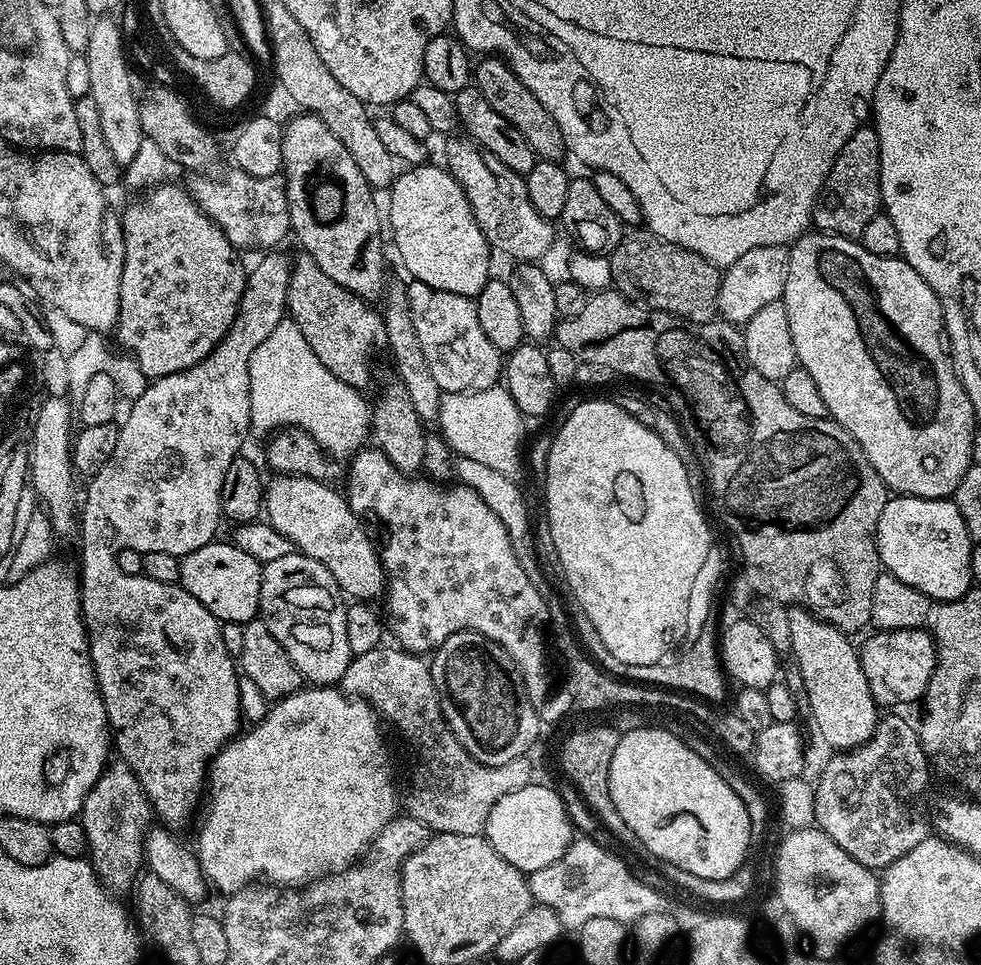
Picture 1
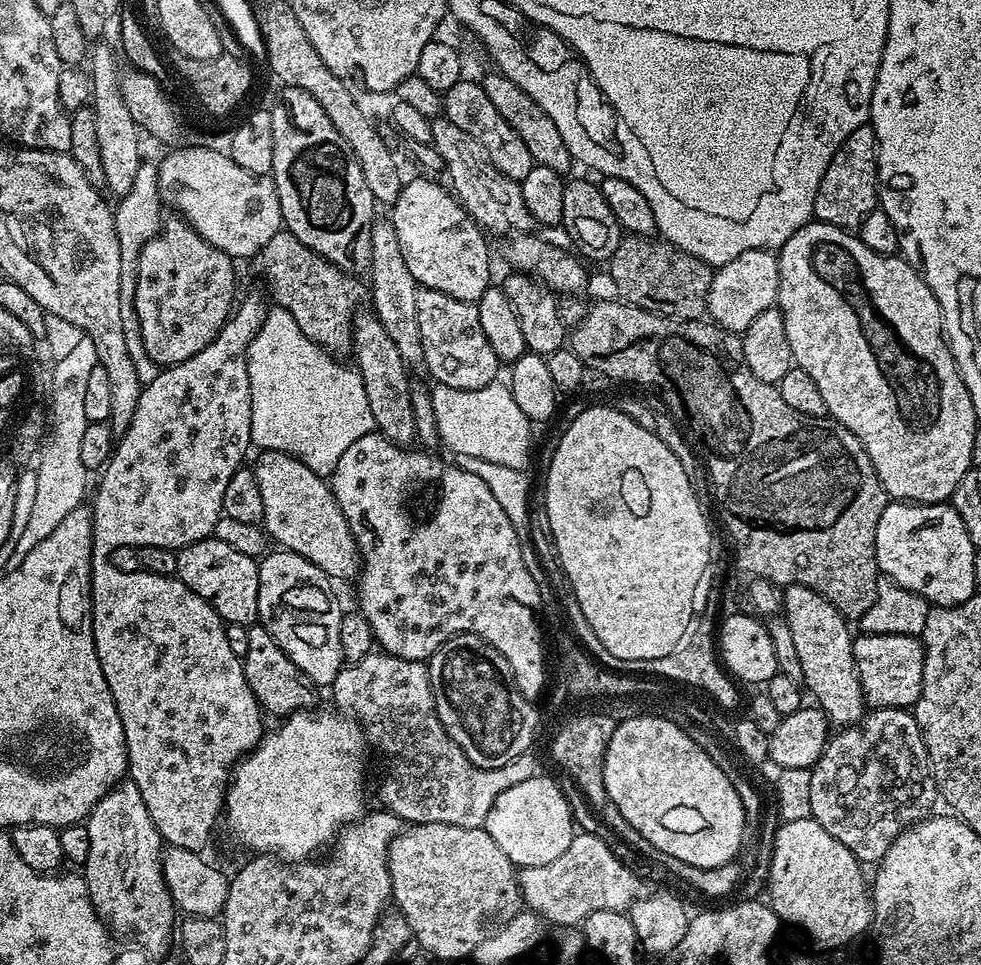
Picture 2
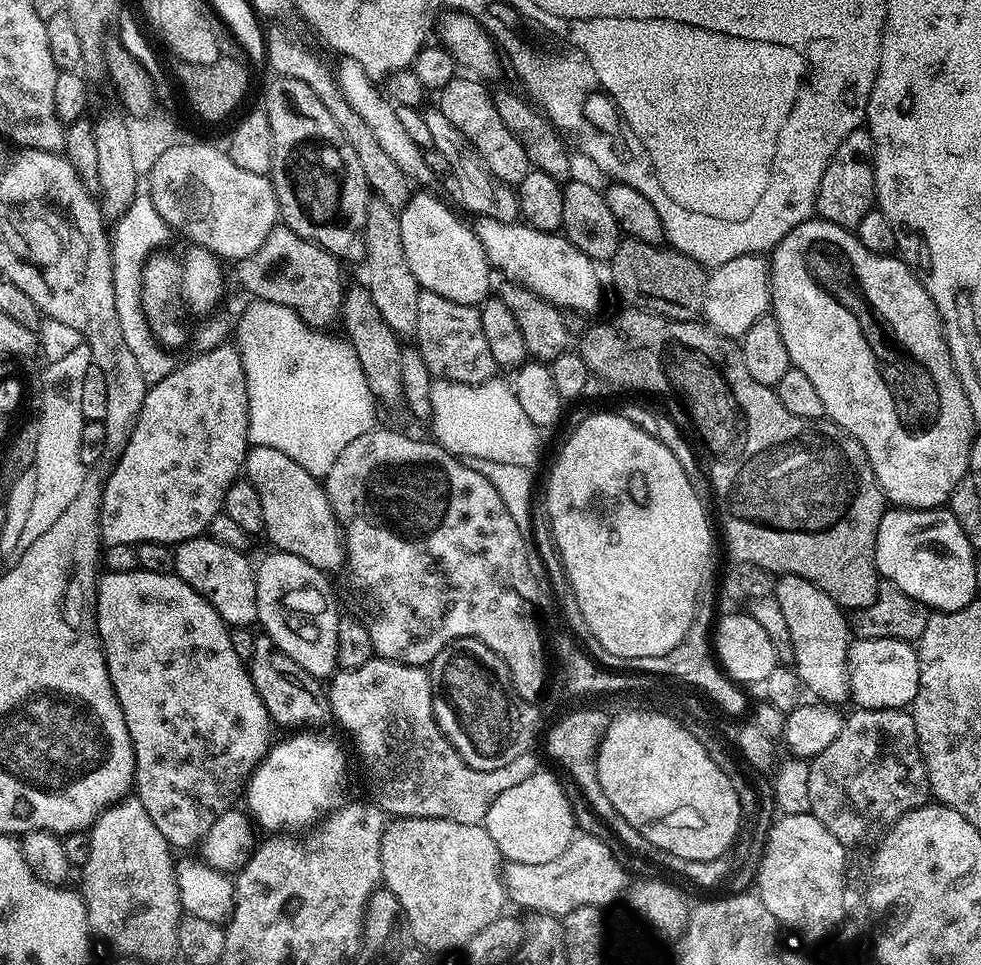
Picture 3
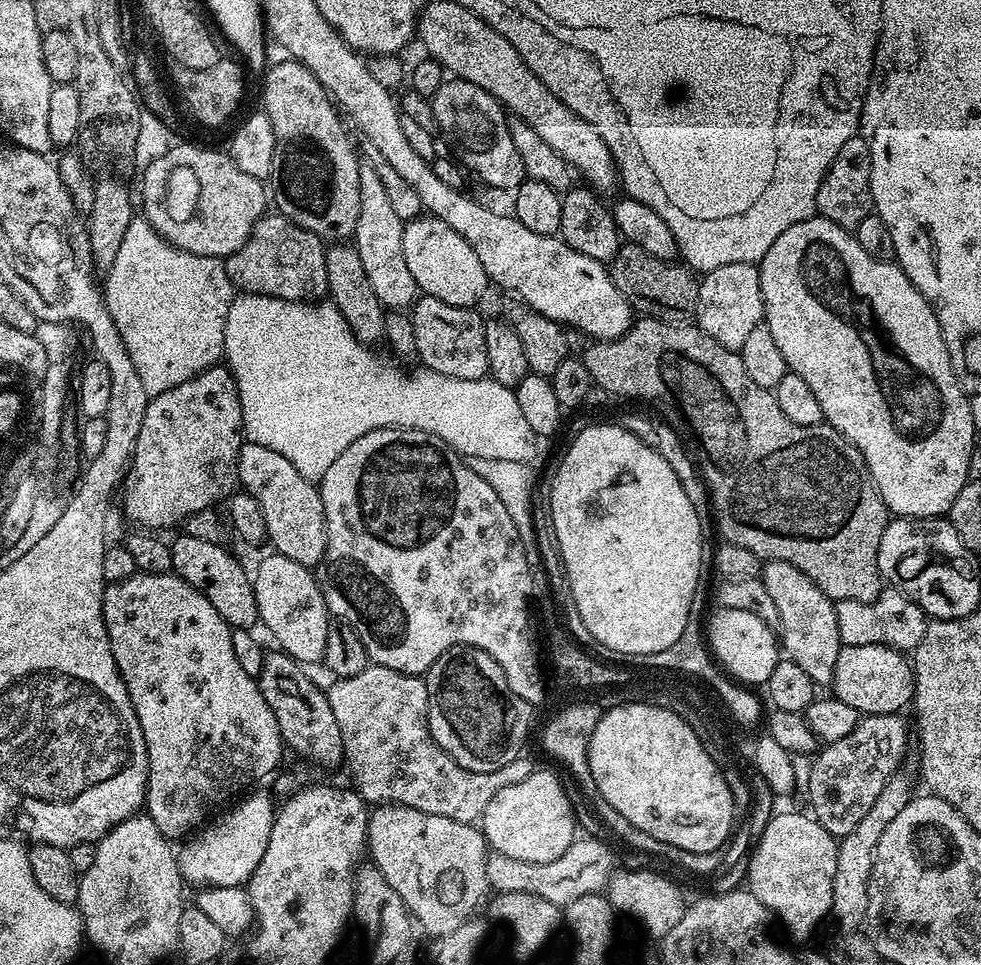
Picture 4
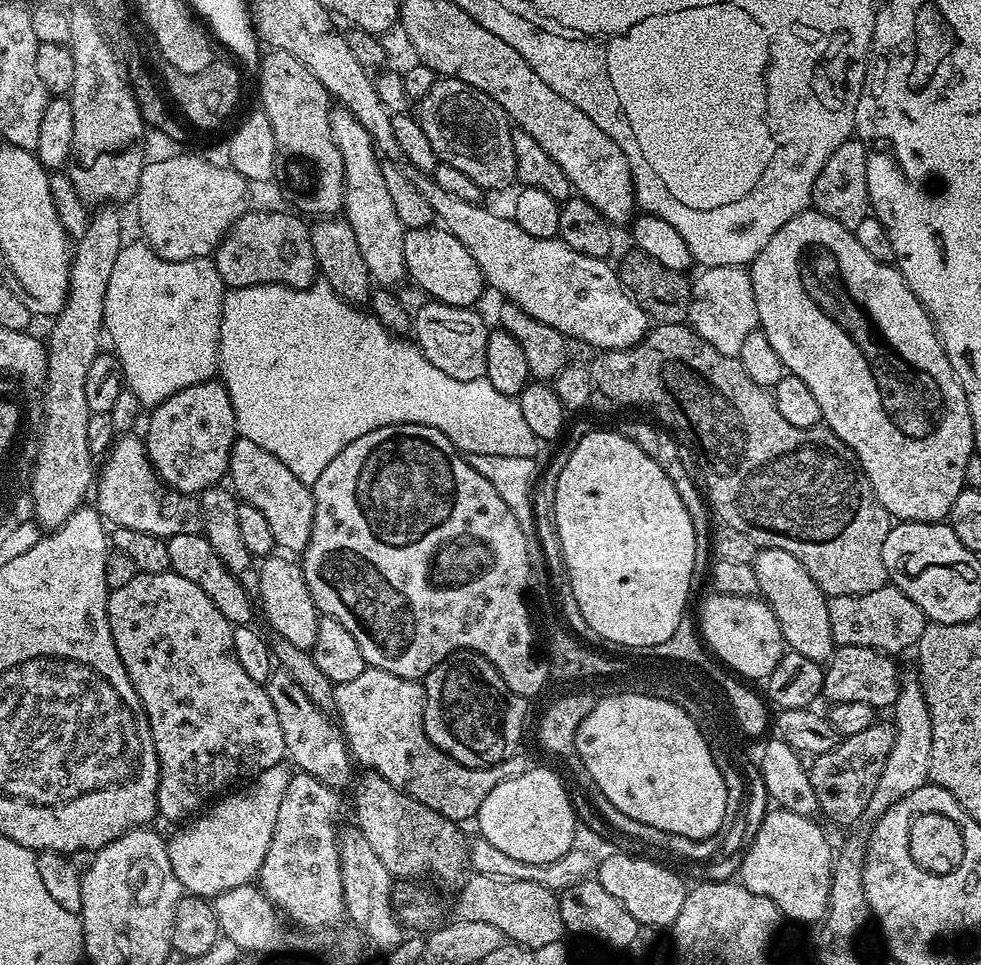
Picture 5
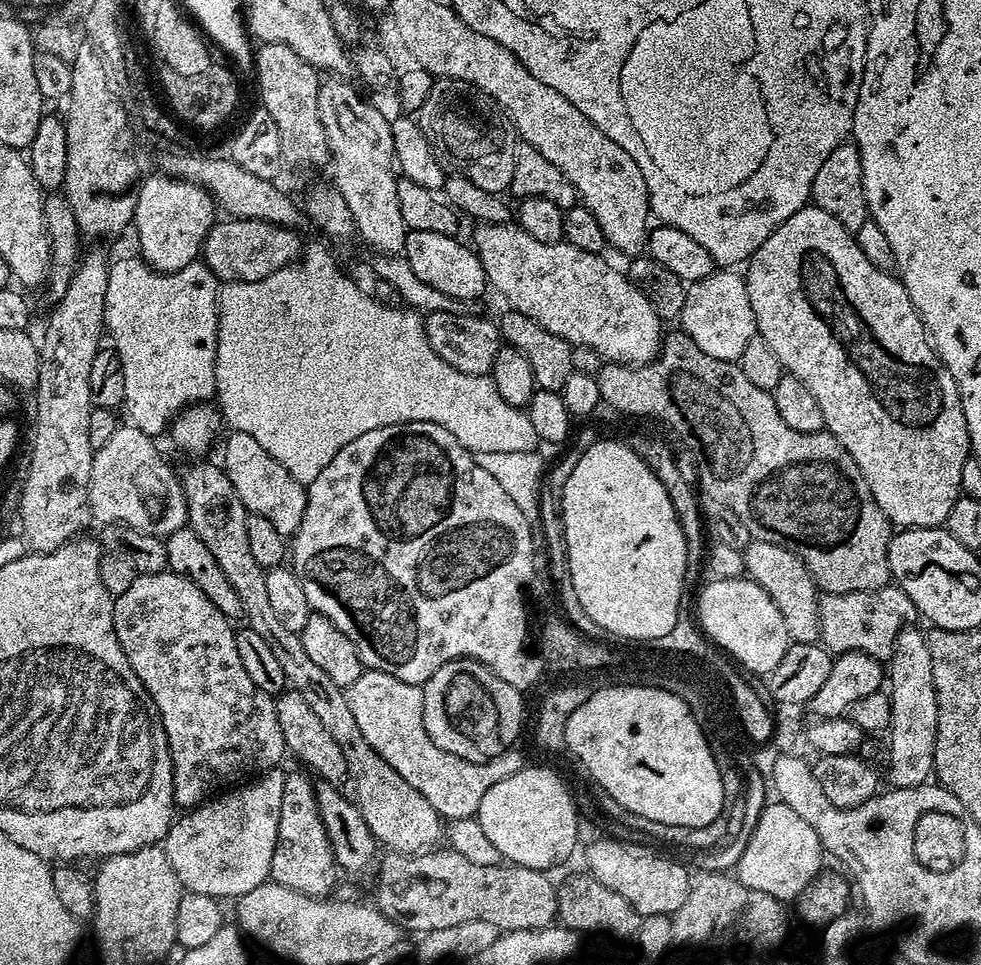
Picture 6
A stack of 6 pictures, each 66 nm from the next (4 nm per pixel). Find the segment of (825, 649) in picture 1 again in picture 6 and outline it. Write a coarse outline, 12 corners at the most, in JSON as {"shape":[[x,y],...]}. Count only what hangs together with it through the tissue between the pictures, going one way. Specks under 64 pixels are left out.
{"shape":[[752,538],[744,571],[774,598],[789,641],[820,639],[818,589],[790,550]]}

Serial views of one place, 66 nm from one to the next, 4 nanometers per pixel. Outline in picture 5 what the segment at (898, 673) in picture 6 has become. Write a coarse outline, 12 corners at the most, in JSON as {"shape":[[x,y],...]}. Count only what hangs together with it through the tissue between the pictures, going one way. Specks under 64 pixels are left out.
{"shape":[[901,679],[892,745],[863,819],[929,783],[934,730],[919,679]]}

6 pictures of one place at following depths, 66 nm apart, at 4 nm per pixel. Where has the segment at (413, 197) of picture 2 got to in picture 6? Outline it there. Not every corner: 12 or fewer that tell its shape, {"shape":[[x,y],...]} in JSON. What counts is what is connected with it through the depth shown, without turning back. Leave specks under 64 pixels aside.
{"shape":[[408,232],[402,255],[426,286],[471,302],[488,279],[456,236]]}

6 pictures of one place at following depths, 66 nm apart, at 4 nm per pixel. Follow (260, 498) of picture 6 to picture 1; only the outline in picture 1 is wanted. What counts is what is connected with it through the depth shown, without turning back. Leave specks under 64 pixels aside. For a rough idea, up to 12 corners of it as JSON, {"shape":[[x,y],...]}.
{"shape":[[273,475],[267,523],[372,602],[386,573],[363,520],[331,483]]}

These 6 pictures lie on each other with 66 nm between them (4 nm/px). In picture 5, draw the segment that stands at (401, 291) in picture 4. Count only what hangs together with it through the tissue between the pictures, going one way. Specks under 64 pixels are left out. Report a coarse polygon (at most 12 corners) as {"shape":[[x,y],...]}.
{"shape":[[330,111],[342,154],[346,219],[368,275],[395,289],[408,275],[371,134]]}

